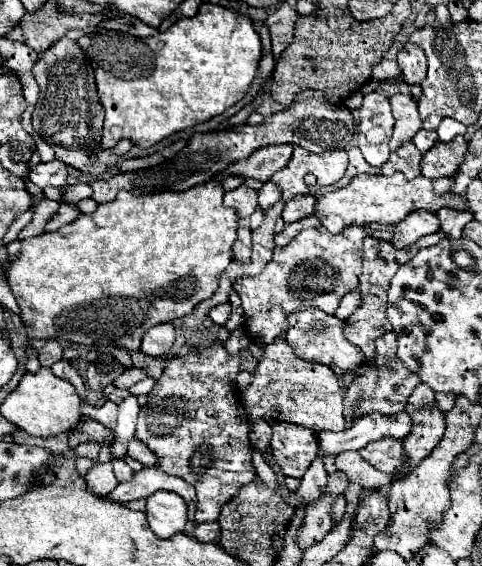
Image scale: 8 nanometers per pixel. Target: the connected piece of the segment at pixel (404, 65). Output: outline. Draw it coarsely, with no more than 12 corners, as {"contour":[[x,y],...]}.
{"contour":[[407,42],[397,54],[403,80],[421,84],[427,58],[419,46]]}

